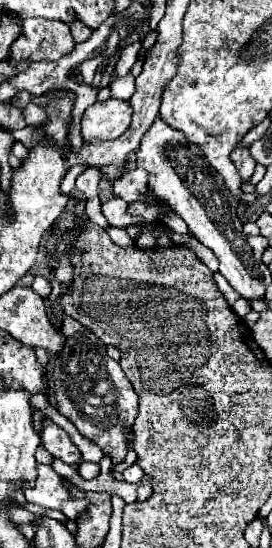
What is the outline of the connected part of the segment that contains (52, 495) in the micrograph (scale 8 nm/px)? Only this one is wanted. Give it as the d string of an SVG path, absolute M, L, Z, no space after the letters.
M38 464L38 478L34 482L34 488L24 490L26 502L38 504L44 508L54 508L64 512L70 520L76 520L80 514L88 510L88 500L84 504L78 504L76 498L70 494L68 486L64 484L64 478L52 470L52 466Z

